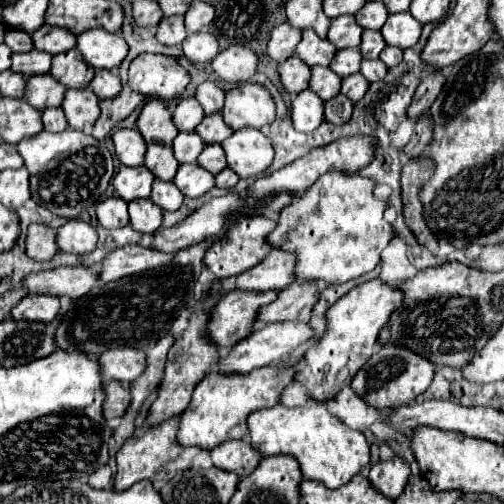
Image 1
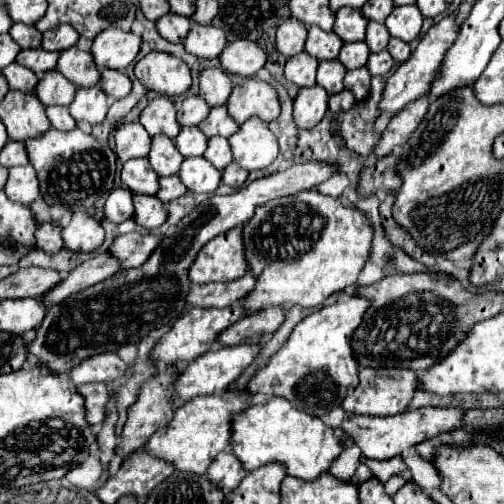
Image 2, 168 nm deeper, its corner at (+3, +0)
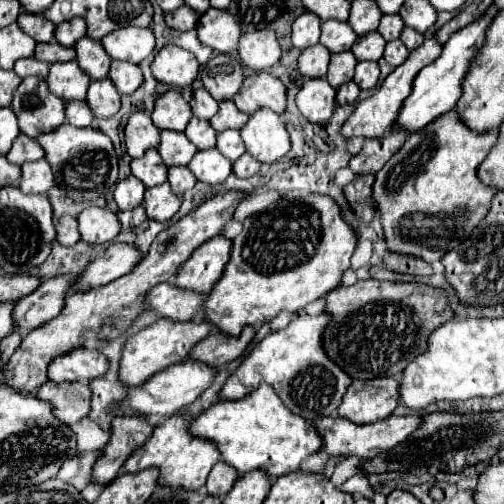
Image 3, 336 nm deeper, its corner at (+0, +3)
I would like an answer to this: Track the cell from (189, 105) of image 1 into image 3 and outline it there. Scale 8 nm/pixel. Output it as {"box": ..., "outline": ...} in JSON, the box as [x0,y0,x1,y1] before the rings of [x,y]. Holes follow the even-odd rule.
{"box":[191,89,217,119],"outline":[[[197,89],[193,95],[191,95],[191,111],[193,111],[193,117],[197,119],[211,119],[215,113],[217,113],[217,101],[209,95],[207,89]]]}

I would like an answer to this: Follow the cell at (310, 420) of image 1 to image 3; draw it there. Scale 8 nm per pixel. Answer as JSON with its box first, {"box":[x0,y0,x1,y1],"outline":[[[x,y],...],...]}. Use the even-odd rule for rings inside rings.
{"box":[191,385,323,477],"outline":[[[259,385],[239,401],[219,401],[191,423],[191,433],[217,443],[223,461],[233,465],[239,475],[265,467],[269,477],[297,471],[301,463],[323,447],[317,429],[303,417],[291,413],[269,385]]]}

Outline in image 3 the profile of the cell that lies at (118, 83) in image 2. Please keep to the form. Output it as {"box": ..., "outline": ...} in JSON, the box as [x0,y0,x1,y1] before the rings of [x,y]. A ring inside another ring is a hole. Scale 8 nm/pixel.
{"box":[109,61,143,95],"outline":[[[111,61],[109,79],[117,87],[119,95],[129,95],[143,83],[141,69],[133,63],[127,63],[127,61]]]}

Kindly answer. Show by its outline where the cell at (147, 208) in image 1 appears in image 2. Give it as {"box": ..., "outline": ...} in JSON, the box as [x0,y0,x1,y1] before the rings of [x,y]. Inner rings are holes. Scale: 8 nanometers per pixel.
{"box":[134,196,168,230],"outline":[[[134,196],[134,208],[136,222],[148,230],[162,226],[168,216],[166,206],[156,196]]]}

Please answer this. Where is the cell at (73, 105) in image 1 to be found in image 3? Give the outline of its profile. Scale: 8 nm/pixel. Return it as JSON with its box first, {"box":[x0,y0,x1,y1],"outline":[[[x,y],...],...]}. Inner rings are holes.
{"box":[87,79,121,117],"outline":[[[109,79],[91,81],[87,91],[87,105],[95,117],[113,117],[121,107],[121,97]]]}

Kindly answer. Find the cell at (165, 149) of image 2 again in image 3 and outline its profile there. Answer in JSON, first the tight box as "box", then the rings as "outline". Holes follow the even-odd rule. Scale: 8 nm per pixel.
{"box":[157,129,197,167],"outline":[[[169,129],[161,131],[161,143],[157,149],[167,167],[183,167],[197,153],[197,149],[189,145],[189,139],[185,137],[185,133],[173,133]]]}

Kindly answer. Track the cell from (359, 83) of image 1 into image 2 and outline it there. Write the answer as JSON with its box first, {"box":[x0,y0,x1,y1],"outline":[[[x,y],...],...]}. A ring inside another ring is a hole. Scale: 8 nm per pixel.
{"box":[344,68,370,102],"outline":[[[356,68],[356,70],[348,70],[346,72],[346,78],[344,78],[344,86],[350,90],[350,92],[354,92],[354,96],[356,96],[356,100],[360,102],[360,100],[364,100],[366,96],[368,96],[368,92],[370,92],[370,72],[368,72],[368,68]]]}

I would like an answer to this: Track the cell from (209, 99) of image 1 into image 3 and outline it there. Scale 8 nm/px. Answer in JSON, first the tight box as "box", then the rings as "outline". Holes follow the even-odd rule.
{"box":[201,53,243,99],"outline":[[[217,53],[201,67],[201,81],[213,99],[233,99],[243,83],[243,67],[235,55]]]}

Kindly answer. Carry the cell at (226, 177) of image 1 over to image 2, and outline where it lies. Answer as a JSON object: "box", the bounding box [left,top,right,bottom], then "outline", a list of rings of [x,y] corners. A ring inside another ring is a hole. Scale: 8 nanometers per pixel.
{"box":[222,164,248,188],"outline":[[[228,164],[226,170],[222,172],[222,182],[228,184],[228,186],[234,186],[234,188],[240,188],[248,178],[248,170],[244,170],[242,166],[238,164]]]}

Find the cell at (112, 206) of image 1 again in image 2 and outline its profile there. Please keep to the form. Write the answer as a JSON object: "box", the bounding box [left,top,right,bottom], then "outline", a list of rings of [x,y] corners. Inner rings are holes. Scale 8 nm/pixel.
{"box":[104,188,134,224],"outline":[[[116,188],[110,192],[106,206],[104,206],[104,214],[108,222],[120,224],[128,218],[132,218],[134,214],[134,204],[132,204],[132,192],[128,188]]]}

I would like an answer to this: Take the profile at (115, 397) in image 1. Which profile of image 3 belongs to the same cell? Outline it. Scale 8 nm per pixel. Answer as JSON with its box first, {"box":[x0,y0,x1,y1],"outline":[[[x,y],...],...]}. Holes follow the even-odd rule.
{"box":[35,381,93,425],"outline":[[[47,381],[45,385],[41,385],[41,389],[35,395],[41,397],[43,401],[49,401],[57,417],[61,417],[61,421],[67,421],[67,425],[79,423],[91,411],[93,391],[87,381],[81,383]]]}

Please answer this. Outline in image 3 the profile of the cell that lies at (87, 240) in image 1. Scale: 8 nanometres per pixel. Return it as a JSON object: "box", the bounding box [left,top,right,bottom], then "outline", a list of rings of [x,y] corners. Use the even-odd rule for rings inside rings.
{"box":[77,207,121,245],"outline":[[[87,207],[77,217],[79,223],[79,235],[81,241],[87,245],[99,245],[109,243],[117,237],[121,225],[109,209],[103,207]]]}

